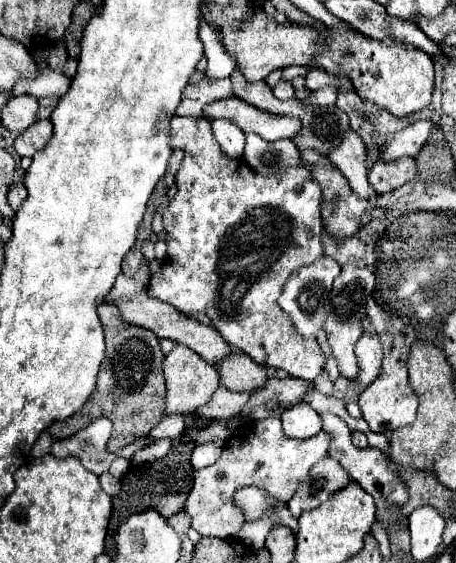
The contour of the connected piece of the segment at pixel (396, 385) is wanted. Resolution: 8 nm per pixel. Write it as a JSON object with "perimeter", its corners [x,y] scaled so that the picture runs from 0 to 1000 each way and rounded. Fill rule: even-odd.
{"perimeter":[[[818,531],[805,535],[805,563],[814,567],[836,613],[840,613],[840,659],[836,666],[792,698],[787,705],[787,723],[796,734],[796,744],[805,748],[809,762],[836,773],[857,773],[871,758],[897,755],[910,748],[910,734],[914,734],[914,702],[897,684],[897,670],[893,670],[893,652],[888,641],[897,634],[897,620],[910,606],[910,588],[901,577],[884,574],[875,563],[862,563],[853,556],[844,556]]]}

